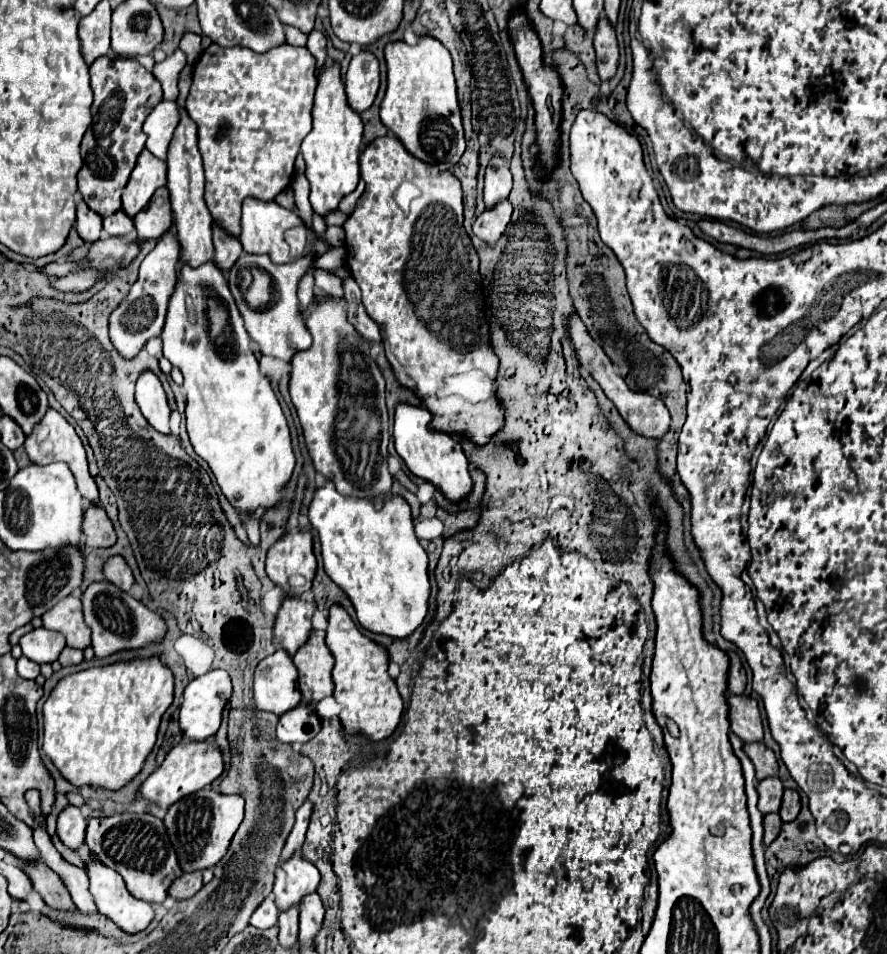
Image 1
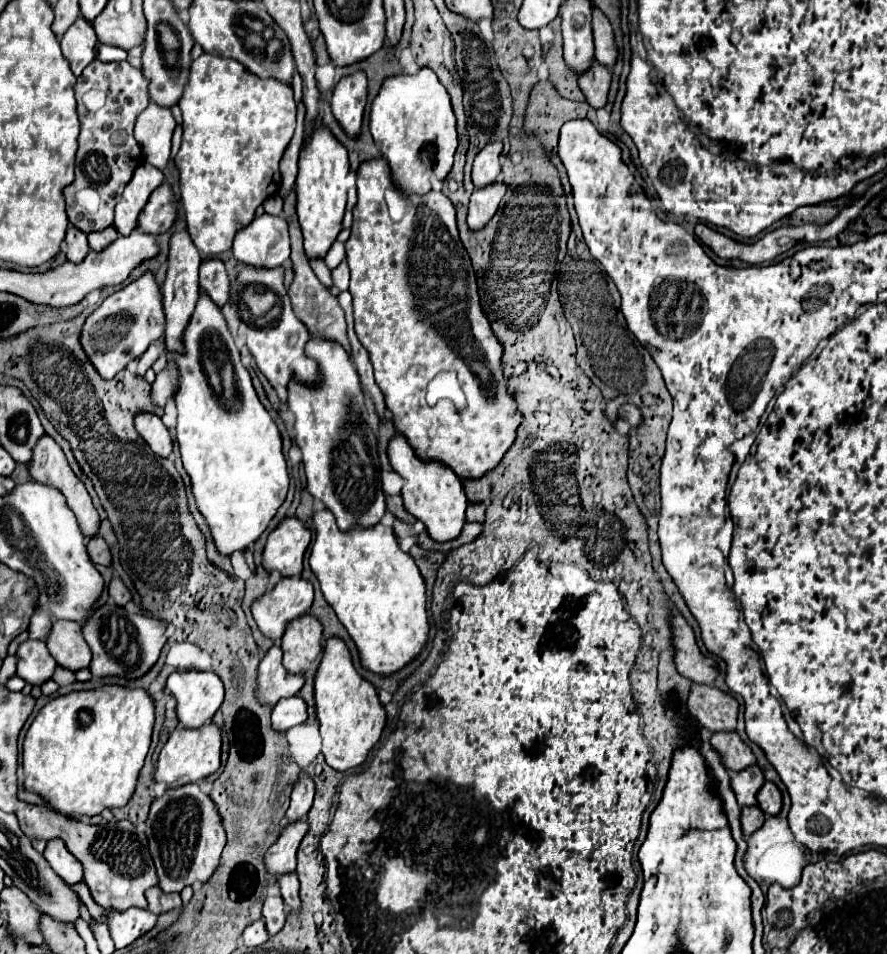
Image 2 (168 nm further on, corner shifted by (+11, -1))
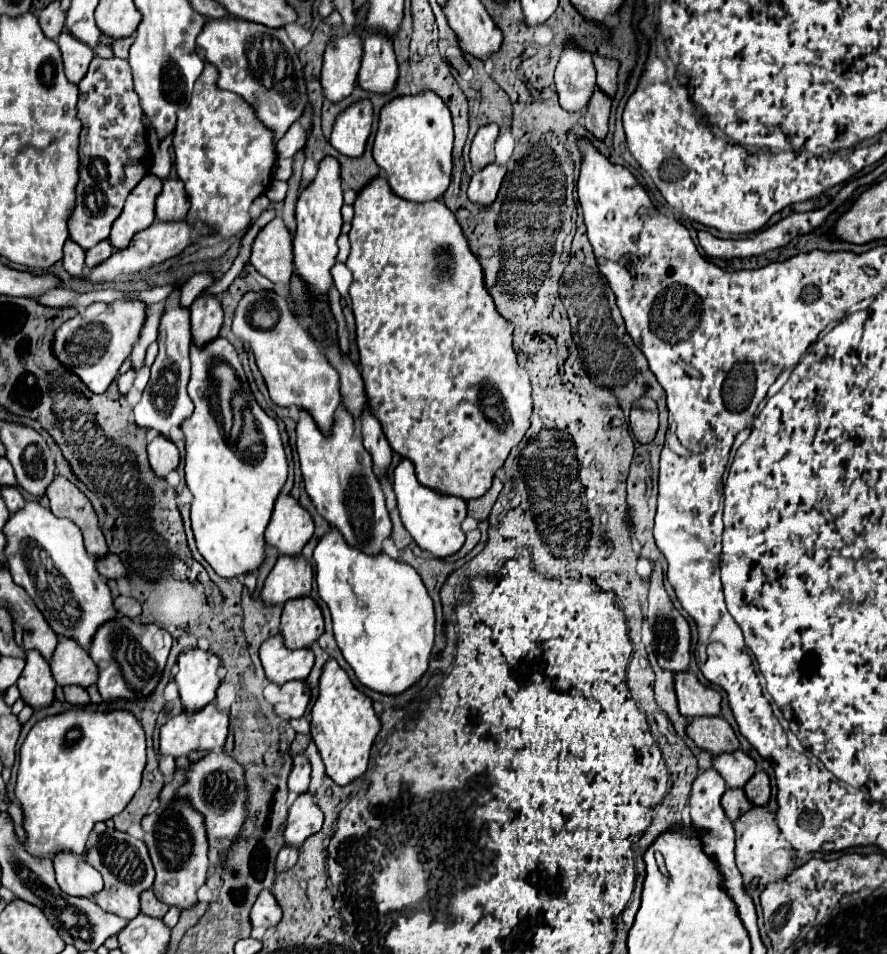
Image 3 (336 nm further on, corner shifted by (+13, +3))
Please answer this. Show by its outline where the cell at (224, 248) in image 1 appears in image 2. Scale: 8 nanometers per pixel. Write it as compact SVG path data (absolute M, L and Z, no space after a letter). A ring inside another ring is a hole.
M205 260L201 262L199 286L219 308L229 302L229 276L221 260Z

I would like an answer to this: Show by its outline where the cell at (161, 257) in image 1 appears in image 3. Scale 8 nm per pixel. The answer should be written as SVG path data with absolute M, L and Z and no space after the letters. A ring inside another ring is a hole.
M121 298L111 304L95 302L79 312L75 318L67 320L55 332L53 350L59 360L71 368L89 386L91 392L105 392L109 384L117 378L121 364L131 356L135 342L147 320L147 304L139 298Z

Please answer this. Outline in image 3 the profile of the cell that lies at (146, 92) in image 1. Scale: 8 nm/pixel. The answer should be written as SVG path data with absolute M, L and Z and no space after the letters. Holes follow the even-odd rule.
M95 56L85 78L79 82L79 184L75 188L75 208L69 216L71 240L75 240L85 250L109 238L111 224L121 214L125 198L149 172L151 152L145 128L141 128L141 114L143 110L139 104L139 96L133 90L129 62L123 58L105 60Z

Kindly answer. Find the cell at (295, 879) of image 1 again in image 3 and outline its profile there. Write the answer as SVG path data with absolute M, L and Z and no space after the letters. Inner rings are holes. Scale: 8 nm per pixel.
M309 792L299 796L293 806L289 808L289 818L287 818L287 826L283 832L285 844L287 846L301 846L301 842L315 834L319 828L323 826L323 812L317 808L317 804L311 800Z

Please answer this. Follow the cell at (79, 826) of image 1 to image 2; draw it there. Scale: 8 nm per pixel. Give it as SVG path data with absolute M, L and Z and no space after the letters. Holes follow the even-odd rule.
M49 840L43 856L65 884L75 886L83 880L83 866L79 864L79 860L75 860L75 856L71 856L71 852L67 852L61 840Z

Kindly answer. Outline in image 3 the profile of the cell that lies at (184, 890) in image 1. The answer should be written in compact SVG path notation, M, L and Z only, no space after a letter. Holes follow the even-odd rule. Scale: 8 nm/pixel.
M145 890L141 894L141 912L147 916L155 916L155 918L163 918L167 914L169 906L165 906L161 900L155 898L155 894L151 890Z

